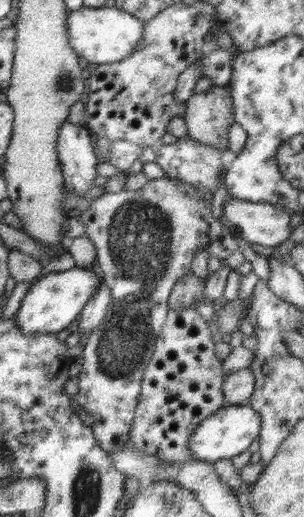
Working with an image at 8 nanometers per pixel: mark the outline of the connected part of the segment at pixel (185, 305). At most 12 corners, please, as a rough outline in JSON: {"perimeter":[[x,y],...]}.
{"perimeter":[[192,272],[174,284],[129,440],[161,467],[200,461],[200,420],[230,405]]}

